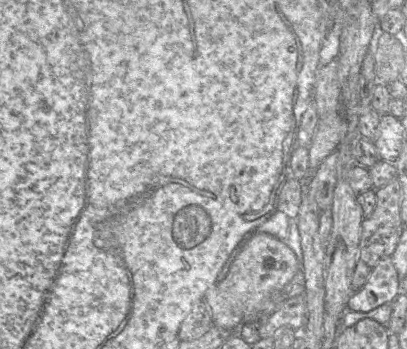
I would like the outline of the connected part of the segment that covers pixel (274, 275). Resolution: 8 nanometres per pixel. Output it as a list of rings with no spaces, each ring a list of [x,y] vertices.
[[[253,232],[242,241],[242,249],[231,264],[225,279],[215,283],[205,294],[213,325],[238,330],[241,325],[258,320],[265,302],[283,288],[300,270],[298,259],[286,243],[276,237],[261,232]]]

